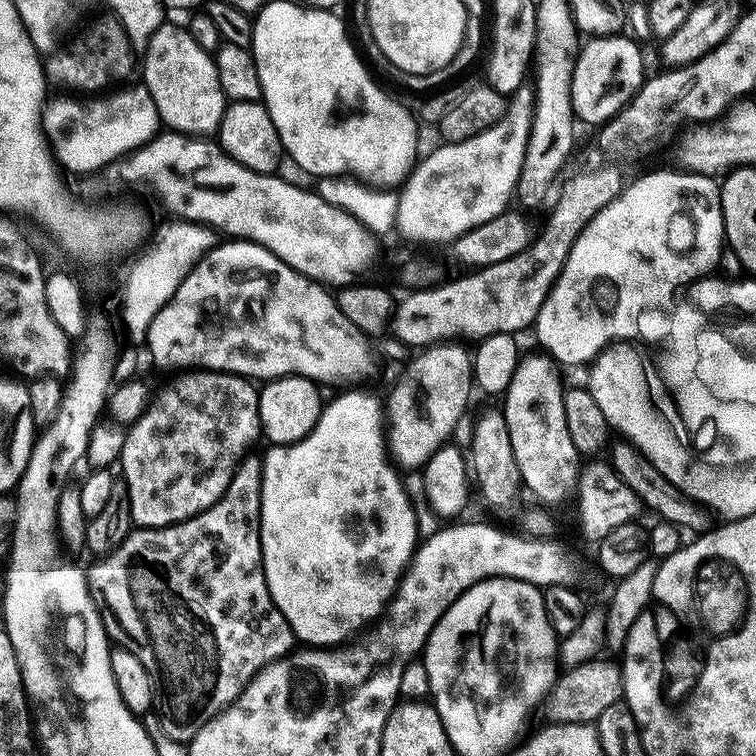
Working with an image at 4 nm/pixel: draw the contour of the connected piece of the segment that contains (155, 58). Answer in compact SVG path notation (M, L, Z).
M171 22L161 24L159 30L150 38L148 47L142 52L142 68L144 64L143 87L148 89L150 98L154 98L154 106L158 110L161 121L171 131L183 132L190 136L207 137L219 129L226 97L213 53L194 42L187 27Z

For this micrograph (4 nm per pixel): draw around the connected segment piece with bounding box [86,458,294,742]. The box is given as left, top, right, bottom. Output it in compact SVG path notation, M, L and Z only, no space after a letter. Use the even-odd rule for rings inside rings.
M246 458L241 461L237 468L230 486L224 492L224 497L216 504L211 504L205 512L199 512L197 516L192 516L188 520L183 520L181 524L171 524L169 528L141 528L129 532L128 537L111 552L107 553L92 569L87 569L86 579L88 587L97 597L104 599L104 604L108 607L110 615L116 619L116 624L128 635L127 643L131 651L136 653L136 657L146 666L148 671L159 673L160 664L168 672L176 672L180 668L180 656L184 659L184 688L163 688L157 686L154 690L152 707L156 715L159 716L162 730L166 735L181 742L191 742L210 722L229 704L233 704L240 697L240 691L246 687L249 680L265 667L266 661L276 662L291 650L294 645L292 628L286 622L286 618L278 610L278 606L272 601L272 596L268 592L268 584L264 580L264 570L260 559L260 474L262 464L259 459Z

